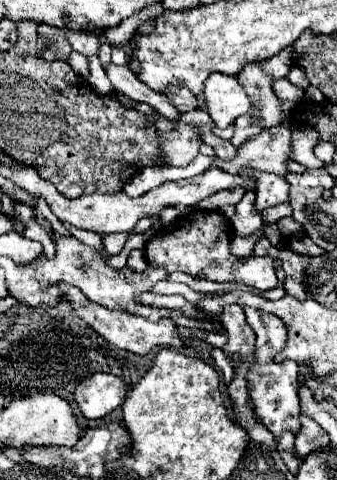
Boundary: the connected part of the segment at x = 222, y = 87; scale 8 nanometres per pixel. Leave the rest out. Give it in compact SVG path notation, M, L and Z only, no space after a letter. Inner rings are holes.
M211 73L205 81L205 103L211 119L223 129L251 109L249 95L237 77Z

